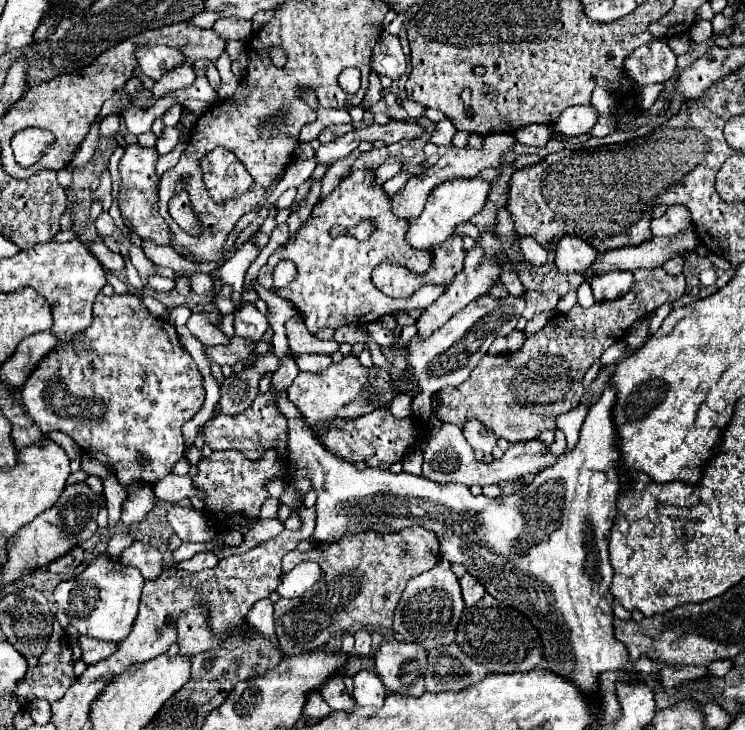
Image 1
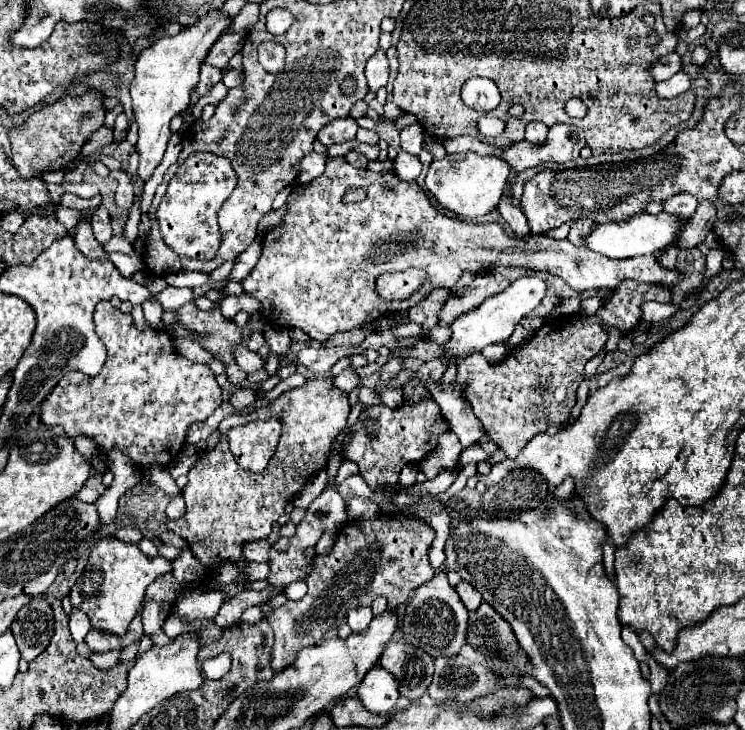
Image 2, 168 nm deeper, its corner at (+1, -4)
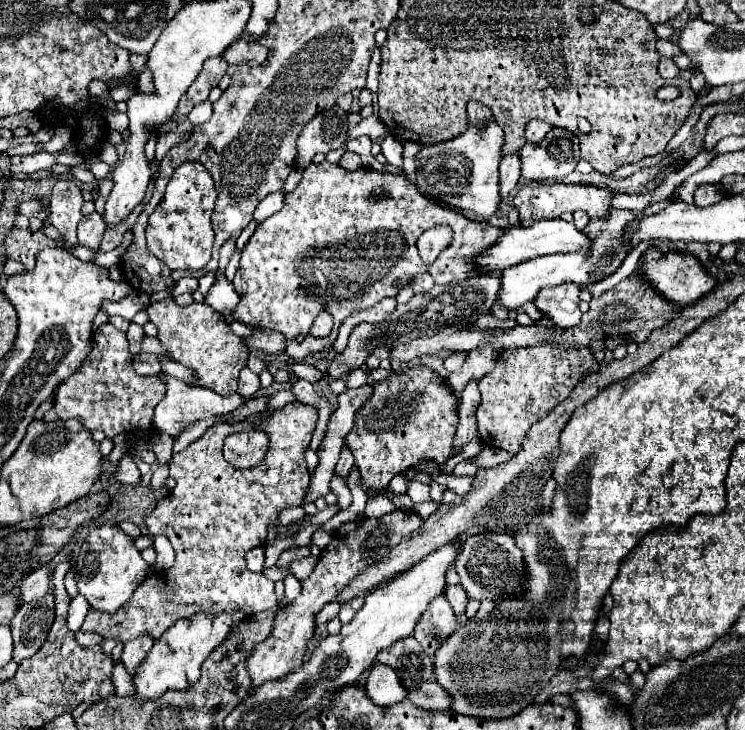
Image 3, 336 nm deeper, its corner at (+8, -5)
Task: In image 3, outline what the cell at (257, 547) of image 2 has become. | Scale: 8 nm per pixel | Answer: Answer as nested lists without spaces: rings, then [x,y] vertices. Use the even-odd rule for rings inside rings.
[[[254,547],[246,553],[246,563],[248,563],[248,569],[250,571],[262,571],[264,569],[264,561],[266,561],[266,555],[264,555],[264,547]]]

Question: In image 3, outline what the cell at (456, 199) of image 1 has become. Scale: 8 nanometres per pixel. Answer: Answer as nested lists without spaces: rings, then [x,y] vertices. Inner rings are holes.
[[[476,105],[468,109],[468,131],[456,139],[438,145],[426,145],[416,155],[418,171],[416,185],[422,189],[422,183],[456,183],[458,189],[454,195],[438,195],[448,207],[456,209],[468,219],[488,219],[496,213],[500,205],[498,197],[498,161],[502,159],[502,127],[492,119],[486,105]]]

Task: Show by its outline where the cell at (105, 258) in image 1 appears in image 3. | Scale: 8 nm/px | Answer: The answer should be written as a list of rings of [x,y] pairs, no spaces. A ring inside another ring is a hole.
[[[66,179],[56,181],[50,195],[50,223],[64,237],[64,243],[68,249],[78,247],[76,227],[78,227],[78,221],[82,219],[82,213],[80,213],[82,203],[84,203],[84,197],[78,183],[72,183]]]

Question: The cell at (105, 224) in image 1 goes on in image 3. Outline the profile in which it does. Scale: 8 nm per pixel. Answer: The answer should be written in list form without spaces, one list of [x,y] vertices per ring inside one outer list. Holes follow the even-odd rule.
[[[92,213],[88,217],[84,217],[78,225],[78,241],[80,245],[86,245],[90,249],[96,249],[102,241],[102,233],[106,229],[106,223],[102,219],[102,215]]]

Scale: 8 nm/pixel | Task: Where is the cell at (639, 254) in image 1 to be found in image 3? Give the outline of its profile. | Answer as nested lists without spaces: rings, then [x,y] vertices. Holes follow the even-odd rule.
[[[702,185],[694,193],[694,205],[698,205],[698,207],[710,207],[710,205],[718,203],[722,197],[724,197],[722,185]]]

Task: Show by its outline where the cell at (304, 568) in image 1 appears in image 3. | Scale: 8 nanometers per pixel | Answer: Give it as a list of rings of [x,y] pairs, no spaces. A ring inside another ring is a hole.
[[[290,575],[284,579],[284,585],[286,585],[286,599],[294,601],[300,595],[300,581]]]

